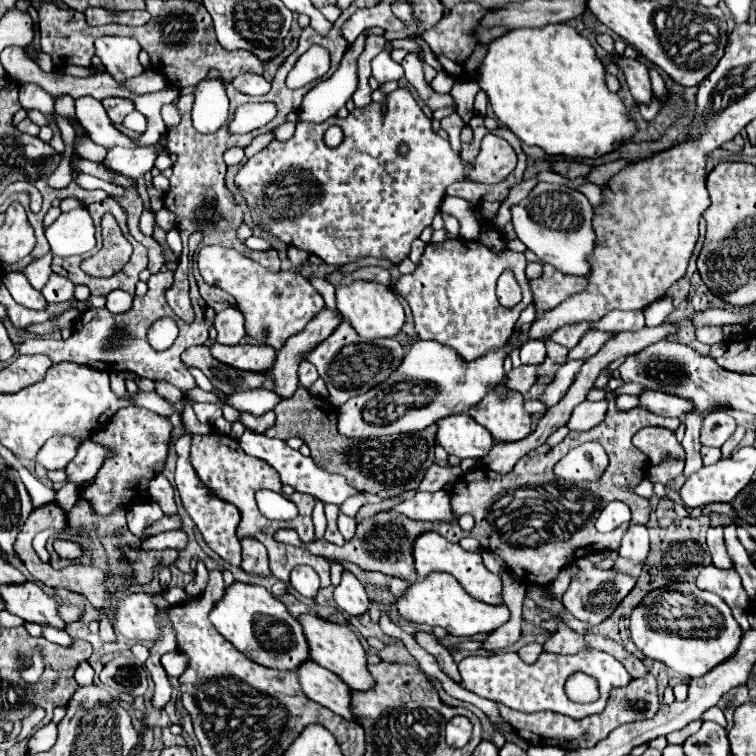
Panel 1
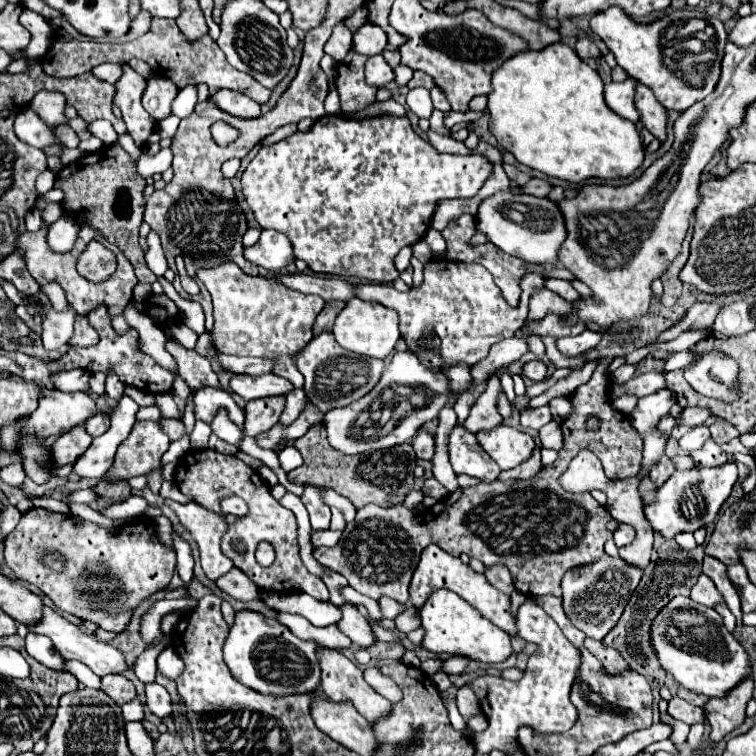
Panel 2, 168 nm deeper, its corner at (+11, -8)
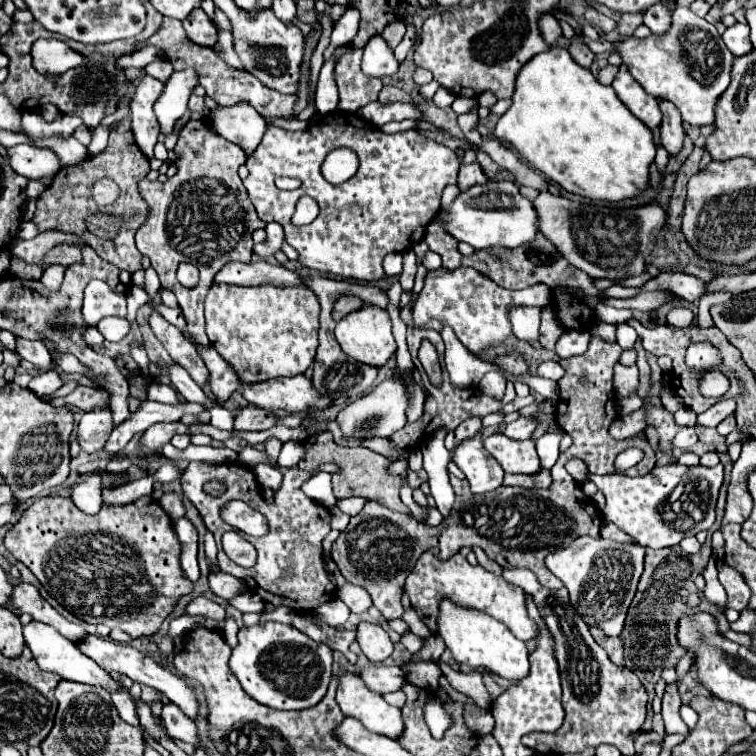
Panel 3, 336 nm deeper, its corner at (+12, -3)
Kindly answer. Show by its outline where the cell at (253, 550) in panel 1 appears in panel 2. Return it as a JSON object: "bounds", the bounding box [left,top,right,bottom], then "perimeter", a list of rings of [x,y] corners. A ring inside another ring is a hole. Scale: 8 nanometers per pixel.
{"bounds":[215,567,261,601],"perimeter":[[[235,567],[229,573],[225,573],[223,577],[219,577],[215,581],[215,585],[237,601],[253,601],[261,595],[259,587],[243,571],[237,571]]]}

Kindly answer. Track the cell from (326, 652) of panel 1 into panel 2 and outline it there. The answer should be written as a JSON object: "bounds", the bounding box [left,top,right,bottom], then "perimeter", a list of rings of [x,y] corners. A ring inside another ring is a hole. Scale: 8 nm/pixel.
{"bounds":[319,649,391,723],"perimeter":[[[319,649],[319,661],[321,661],[321,691],[335,701],[349,701],[353,703],[353,707],[371,723],[377,721],[381,717],[385,717],[385,713],[391,711],[391,703],[387,699],[383,699],[379,693],[375,693],[363,679],[363,671],[349,661],[343,653],[335,651],[335,649]]]}

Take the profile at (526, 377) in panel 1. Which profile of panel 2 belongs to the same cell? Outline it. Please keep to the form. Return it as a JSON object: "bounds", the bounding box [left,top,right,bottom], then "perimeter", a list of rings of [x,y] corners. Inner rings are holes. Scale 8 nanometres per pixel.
{"bounds":[463,375,503,433],"perimeter":[[[493,375],[487,383],[485,393],[477,399],[477,403],[471,407],[471,413],[467,417],[467,421],[463,423],[463,427],[469,433],[477,433],[477,431],[489,431],[493,427],[497,427],[503,419],[497,411],[497,395],[501,391],[501,383],[497,379],[497,375]]]}

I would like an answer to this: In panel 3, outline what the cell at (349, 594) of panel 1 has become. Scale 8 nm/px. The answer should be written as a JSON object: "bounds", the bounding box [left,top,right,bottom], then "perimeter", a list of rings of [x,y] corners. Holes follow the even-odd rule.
{"bounds":[356,622,392,662],"perimeter":[[[360,622],[356,628],[356,640],[362,652],[372,662],[384,662],[392,654],[392,640],[388,638],[386,630],[372,622]]]}

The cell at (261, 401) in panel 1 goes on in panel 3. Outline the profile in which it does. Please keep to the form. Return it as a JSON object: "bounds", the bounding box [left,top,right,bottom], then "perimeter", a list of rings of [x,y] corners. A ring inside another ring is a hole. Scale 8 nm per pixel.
{"bounds":[148,382,178,404],"perimeter":[[[152,382],[148,386],[148,400],[158,400],[158,402],[166,402],[166,404],[176,404],[178,396],[176,390],[170,384],[162,384],[162,382]]]}

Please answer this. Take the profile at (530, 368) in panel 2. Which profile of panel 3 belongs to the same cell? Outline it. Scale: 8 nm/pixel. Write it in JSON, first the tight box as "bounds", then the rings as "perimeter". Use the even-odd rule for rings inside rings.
{"bounds":[538,362,564,380],"perimeter":[[[542,362],[538,366],[538,376],[548,378],[548,380],[558,380],[564,376],[564,368],[558,362]]]}

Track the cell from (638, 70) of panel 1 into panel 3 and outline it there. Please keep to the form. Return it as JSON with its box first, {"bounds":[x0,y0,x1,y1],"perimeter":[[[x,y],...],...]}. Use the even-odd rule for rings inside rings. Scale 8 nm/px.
{"bounds":[658,100,684,154],"perimeter":[[[658,100],[658,108],[662,112],[662,122],[660,122],[660,140],[662,140],[662,146],[670,154],[676,154],[676,152],[680,152],[682,140],[684,140],[684,128],[682,128],[680,112],[668,100]]]}

